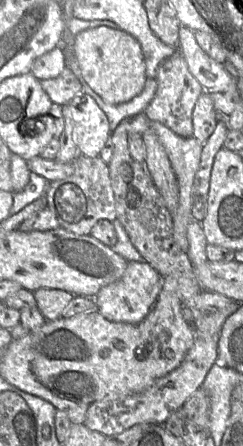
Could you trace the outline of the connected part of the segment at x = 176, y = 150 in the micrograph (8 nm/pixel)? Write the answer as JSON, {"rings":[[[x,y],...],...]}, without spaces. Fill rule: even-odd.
{"rings":[[[150,121],[150,127],[163,145],[178,182],[179,206],[173,216],[173,236],[179,249],[187,253],[187,226],[194,219],[192,188],[199,169],[203,144],[193,136],[181,137],[157,121]]]}

